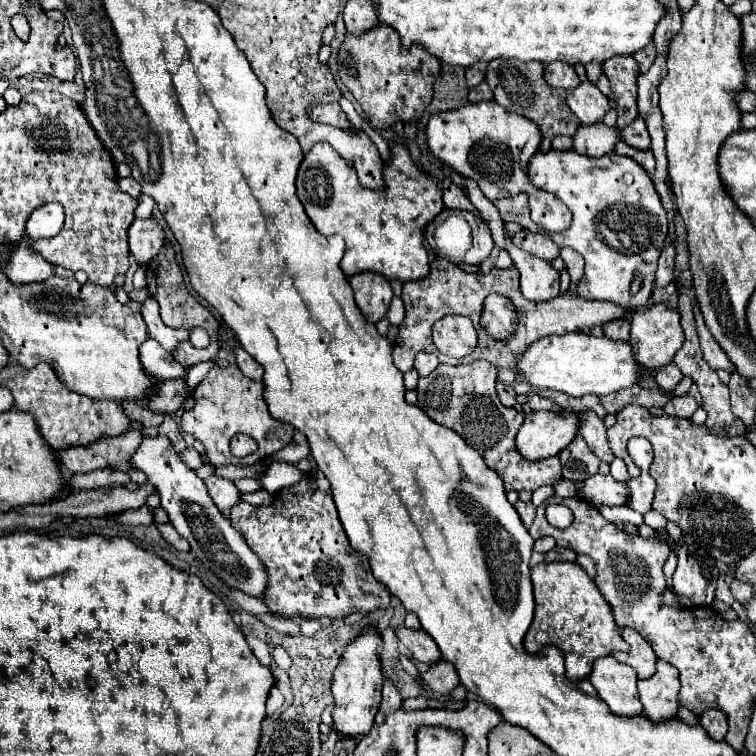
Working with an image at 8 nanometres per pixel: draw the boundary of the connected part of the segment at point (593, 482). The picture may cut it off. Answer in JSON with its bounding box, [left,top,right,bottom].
[579,475,627,505]

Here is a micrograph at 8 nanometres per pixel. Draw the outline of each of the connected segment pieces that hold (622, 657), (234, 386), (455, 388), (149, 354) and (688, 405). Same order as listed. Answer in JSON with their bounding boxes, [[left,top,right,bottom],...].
[[611,627,657,679],[181,349,295,467],[417,361,561,491],[139,337,183,381],[663,395,697,419]]

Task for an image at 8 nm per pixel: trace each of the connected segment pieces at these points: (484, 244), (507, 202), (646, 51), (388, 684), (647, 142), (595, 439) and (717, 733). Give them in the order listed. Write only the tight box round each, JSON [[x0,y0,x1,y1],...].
[[463,211,493,265],[493,193,543,233],[633,41,655,73],[381,681,403,715],[621,117,651,149],[579,411,615,463],[701,709,727,741]]

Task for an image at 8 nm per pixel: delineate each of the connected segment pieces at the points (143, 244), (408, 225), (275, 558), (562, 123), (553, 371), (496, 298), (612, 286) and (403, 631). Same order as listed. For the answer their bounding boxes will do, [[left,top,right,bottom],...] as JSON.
[[129,219,165,267],[297,143,443,281],[231,473,389,619],[485,59,579,139],[517,333,653,397],[481,293,519,341],[527,149,667,309],[395,625,441,665]]

